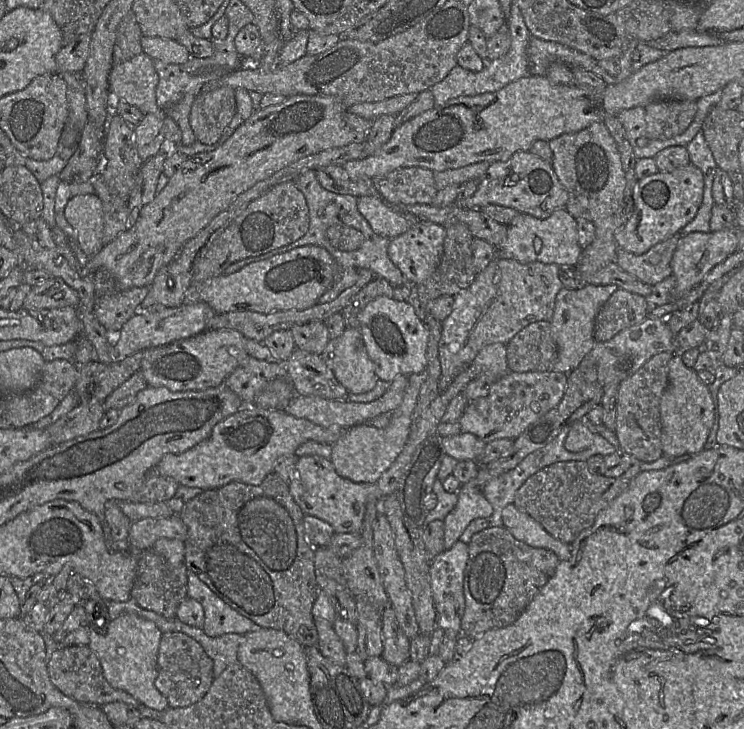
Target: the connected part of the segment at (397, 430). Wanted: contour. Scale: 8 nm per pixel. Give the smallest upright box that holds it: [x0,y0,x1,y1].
[330,369,427,483]

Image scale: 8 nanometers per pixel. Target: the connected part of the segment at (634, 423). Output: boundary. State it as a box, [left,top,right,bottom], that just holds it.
[615,352,674,463]

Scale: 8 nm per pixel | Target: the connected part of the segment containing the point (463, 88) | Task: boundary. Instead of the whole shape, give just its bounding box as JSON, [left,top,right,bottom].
[430,5,532,106]

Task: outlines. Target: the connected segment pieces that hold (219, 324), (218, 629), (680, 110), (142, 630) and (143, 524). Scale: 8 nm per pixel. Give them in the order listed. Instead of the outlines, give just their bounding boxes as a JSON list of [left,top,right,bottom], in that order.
[[208,268,375,342],[187,570,259,637],[637,100,697,147],[88,613,168,711],[128,515,187,552]]

